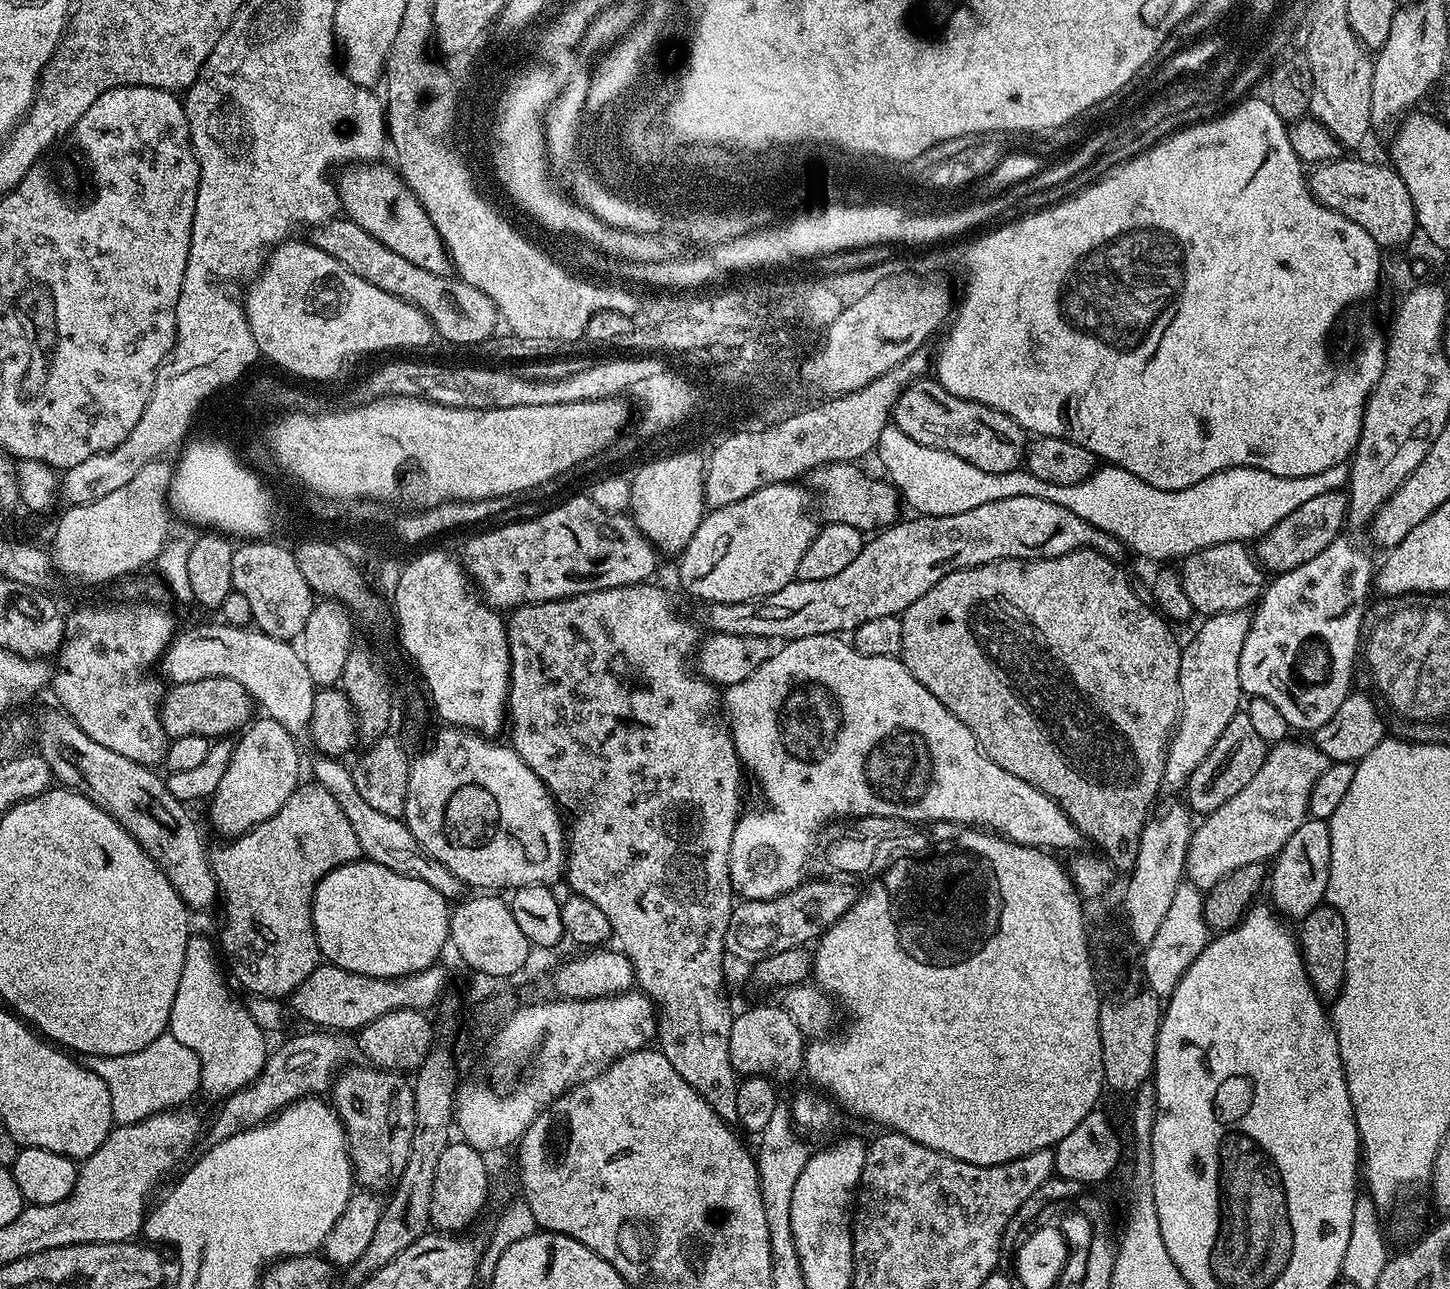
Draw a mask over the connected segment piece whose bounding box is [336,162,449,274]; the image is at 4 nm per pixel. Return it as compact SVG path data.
M366 162L345 167L341 171L343 173L340 178L337 177L336 185L343 213L408 262L434 273L445 273L449 259L437 228L399 173L393 167L382 165L380 162Z

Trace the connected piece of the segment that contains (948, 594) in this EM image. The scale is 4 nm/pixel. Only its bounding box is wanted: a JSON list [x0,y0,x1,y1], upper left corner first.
[899,548,1182,874]

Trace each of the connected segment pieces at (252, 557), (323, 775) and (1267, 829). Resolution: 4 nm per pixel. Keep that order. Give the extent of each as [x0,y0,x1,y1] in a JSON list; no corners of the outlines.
[[231,540,316,642],[313,754,466,902],[1184,738,1330,890]]

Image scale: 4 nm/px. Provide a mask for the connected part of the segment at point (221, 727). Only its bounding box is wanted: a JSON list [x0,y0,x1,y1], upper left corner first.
[160,678,254,740]

